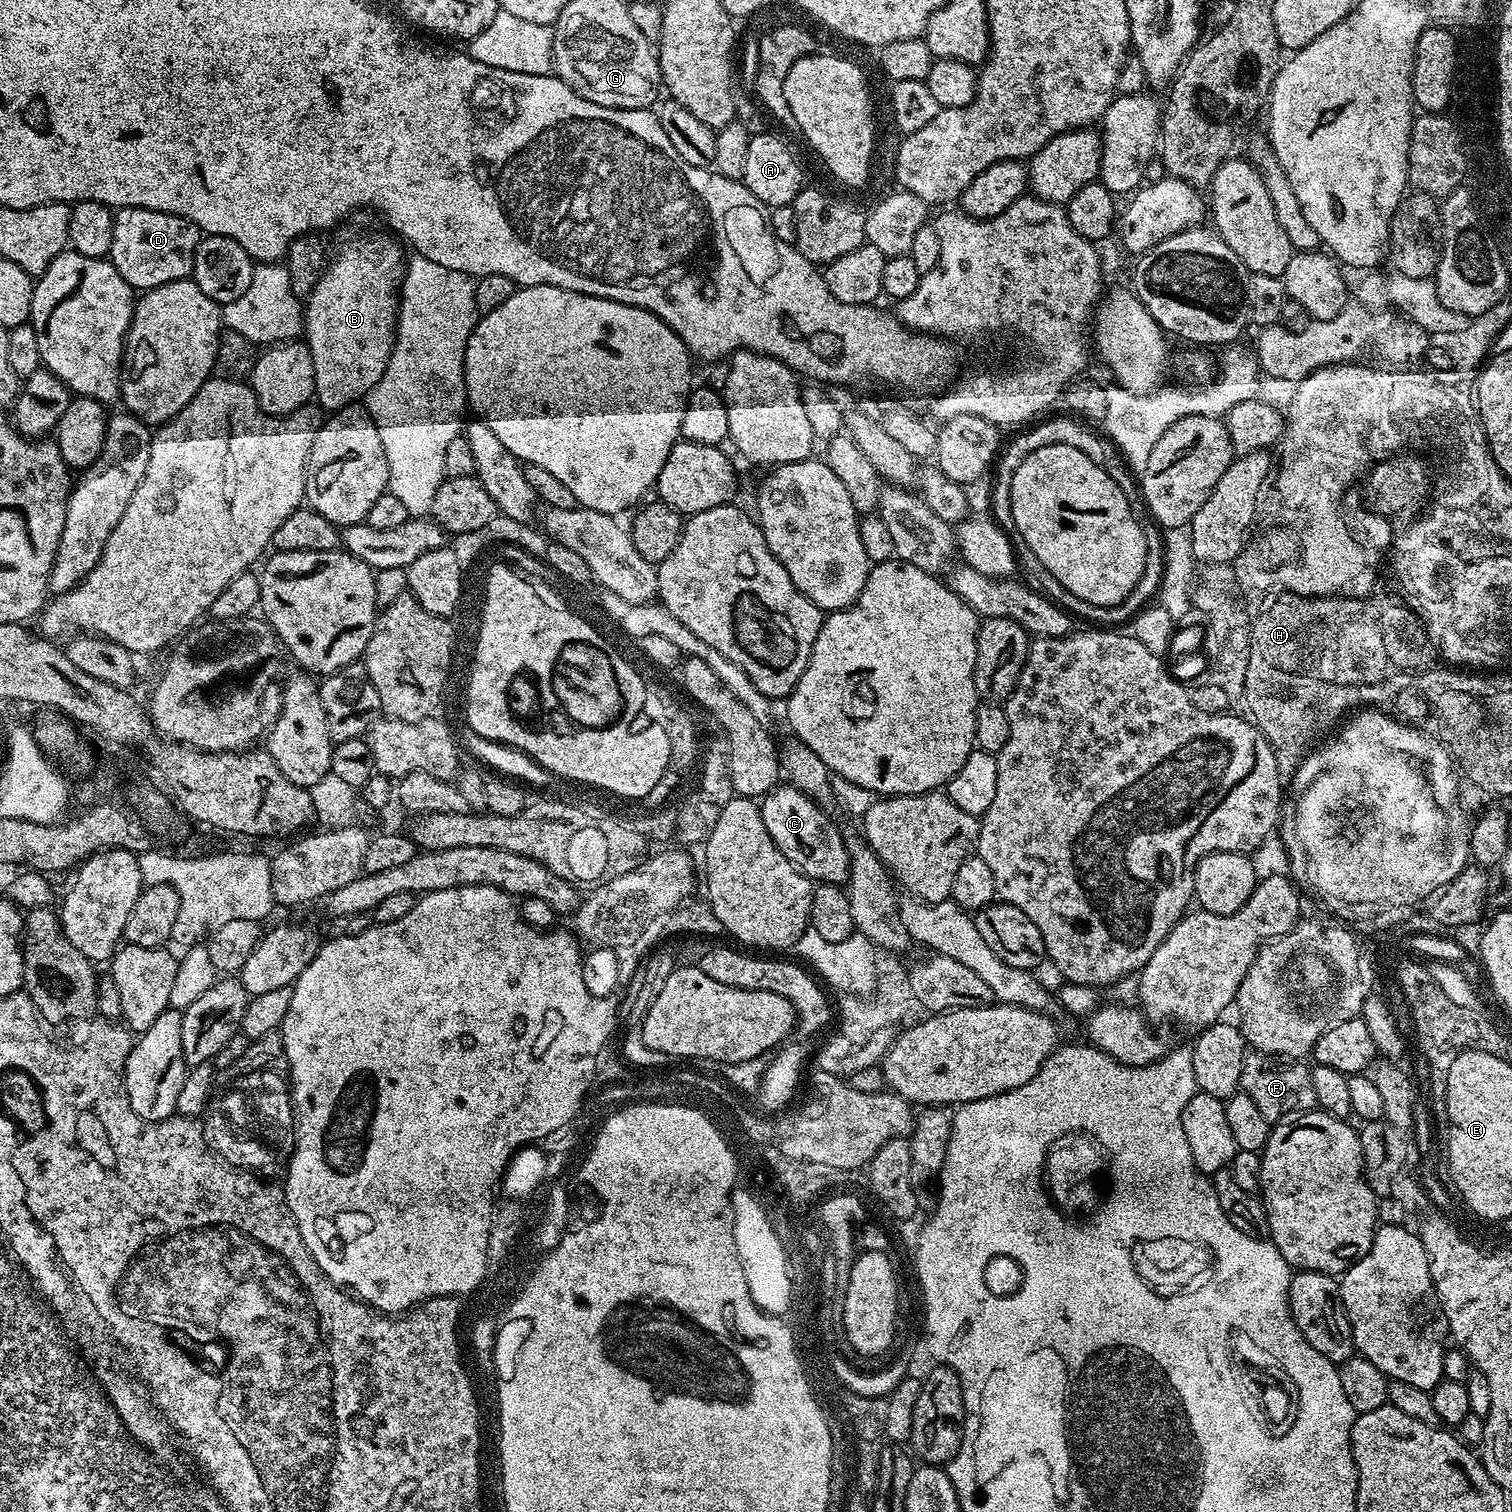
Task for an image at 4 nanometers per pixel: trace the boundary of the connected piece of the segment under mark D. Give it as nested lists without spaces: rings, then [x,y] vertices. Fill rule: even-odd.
[[[118,208],[114,212],[114,238],[110,242],[107,259],[111,260],[114,270],[118,270],[122,278],[126,278],[133,290],[157,288],[175,280],[187,280],[191,277],[194,254],[201,239],[200,227],[181,216],[149,208]]]

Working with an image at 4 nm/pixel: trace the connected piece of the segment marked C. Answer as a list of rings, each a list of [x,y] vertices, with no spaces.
[[[791,786],[773,788],[760,804],[762,822],[766,822],[770,838],[774,838],[778,850],[790,858],[792,865],[813,882],[844,886],[848,882],[848,851],[841,829],[836,829],[835,822],[824,812],[827,811],[802,794],[802,790]]]

